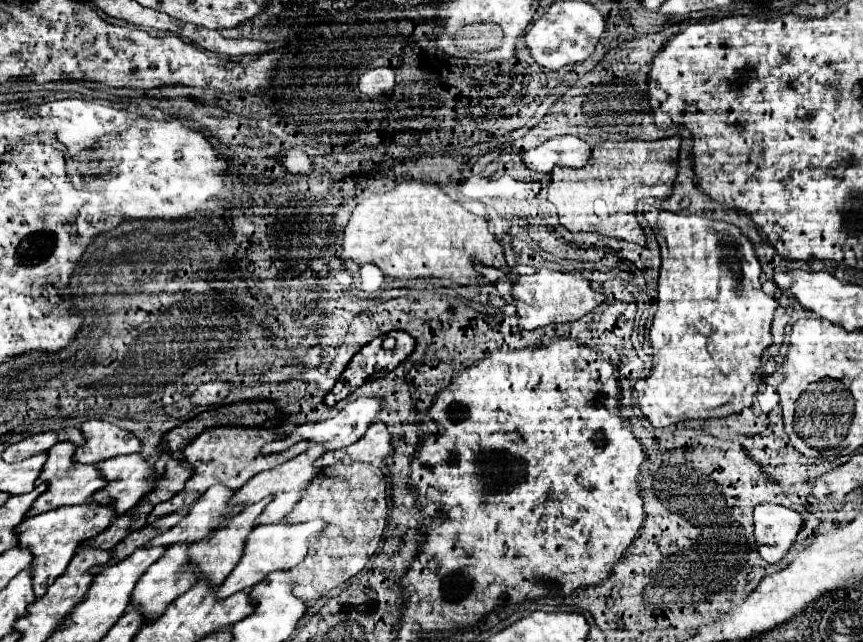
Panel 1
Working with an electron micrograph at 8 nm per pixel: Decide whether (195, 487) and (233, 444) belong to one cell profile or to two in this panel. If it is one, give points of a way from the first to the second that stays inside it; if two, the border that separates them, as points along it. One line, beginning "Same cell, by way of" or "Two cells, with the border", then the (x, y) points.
Same cell, by way of (214, 466)

